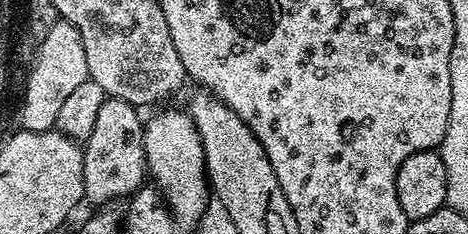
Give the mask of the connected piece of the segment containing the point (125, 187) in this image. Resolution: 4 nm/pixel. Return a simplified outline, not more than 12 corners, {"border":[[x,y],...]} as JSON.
{"border":[[106,98],[83,140],[85,199],[146,182],[138,108]]}

